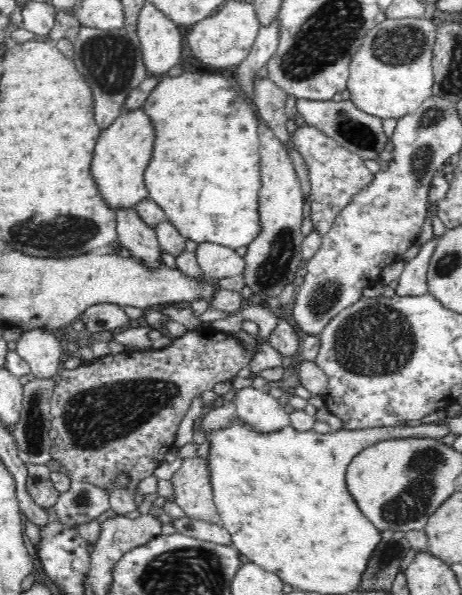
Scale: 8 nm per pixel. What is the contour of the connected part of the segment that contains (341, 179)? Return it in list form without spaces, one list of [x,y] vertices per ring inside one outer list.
[[[305,123],[304,126],[296,128],[292,134],[292,143],[308,166],[312,186],[310,219],[313,228],[323,236],[325,228],[333,224],[333,216],[337,216],[337,212],[345,208],[345,200],[349,200],[349,196],[353,196],[353,192],[357,192],[361,184],[369,184],[369,176],[373,176],[373,172],[369,171],[364,163],[365,160],[347,151],[336,140],[331,139],[317,128],[311,127],[310,124]]]

